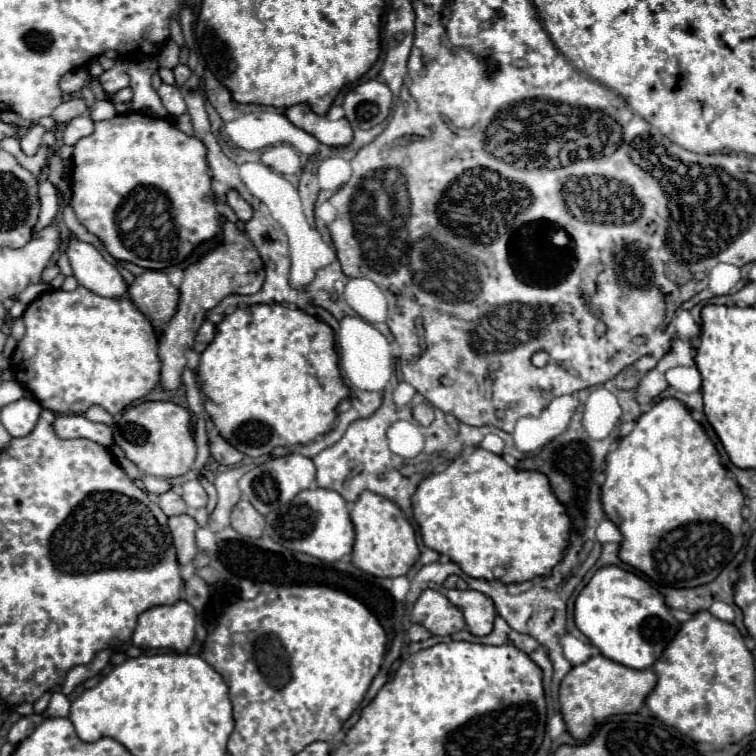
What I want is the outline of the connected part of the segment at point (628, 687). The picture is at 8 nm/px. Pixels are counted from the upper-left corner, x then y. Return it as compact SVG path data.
M596 655L586 663L572 667L570 673L562 679L558 695L560 711L568 727L568 733L574 739L584 741L590 737L594 727L602 723L606 717L620 713L636 713L644 705L644 699L654 689L654 685L656 685L656 675L652 669L636 671L616 661L610 661L604 655Z

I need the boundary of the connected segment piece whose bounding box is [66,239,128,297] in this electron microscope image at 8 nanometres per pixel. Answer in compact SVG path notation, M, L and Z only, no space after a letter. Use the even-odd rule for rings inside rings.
M70 239L68 259L78 283L102 297L124 297L128 295L128 285L116 265L108 263L96 247Z

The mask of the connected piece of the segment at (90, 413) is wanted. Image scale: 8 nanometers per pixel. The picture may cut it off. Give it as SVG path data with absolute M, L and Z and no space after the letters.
M94 405L94 407L90 407L86 413L84 413L84 417L86 419L90 419L90 421L94 421L94 423L104 423L104 425L114 425L114 417L108 413L108 411L104 411L102 407L98 407L98 405Z

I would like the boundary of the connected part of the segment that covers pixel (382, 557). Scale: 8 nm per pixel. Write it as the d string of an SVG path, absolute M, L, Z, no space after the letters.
M364 491L358 497L358 501L354 501L350 519L356 533L352 549L354 567L374 577L400 577L406 575L408 569L418 561L420 551L416 545L416 533L412 525L406 521L400 507L388 501L386 497L376 495L372 491Z

